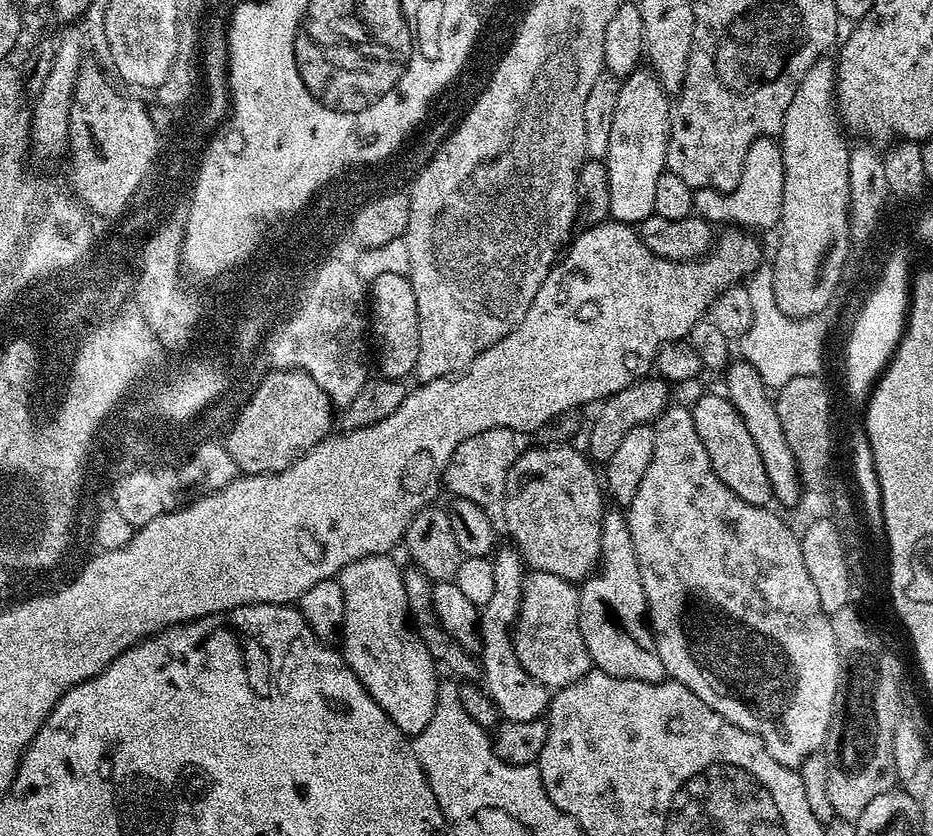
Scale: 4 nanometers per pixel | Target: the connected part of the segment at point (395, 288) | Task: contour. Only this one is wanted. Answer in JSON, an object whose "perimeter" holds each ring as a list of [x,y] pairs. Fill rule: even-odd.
{"perimeter":[[[383,272],[370,281],[370,336],[374,341],[374,360],[380,363],[379,375],[385,380],[411,377],[418,362],[418,302],[414,302],[414,286],[403,272]]]}

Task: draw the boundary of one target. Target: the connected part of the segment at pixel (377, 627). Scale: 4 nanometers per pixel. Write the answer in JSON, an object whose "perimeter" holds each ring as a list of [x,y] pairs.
{"perimeter":[[[391,555],[367,556],[347,564],[340,571],[339,582],[346,598],[346,614],[344,615],[344,631],[342,633],[342,655],[344,661],[354,670],[358,682],[366,686],[370,698],[386,710],[386,714],[410,738],[417,736],[430,722],[430,714],[434,714],[434,706],[438,698],[438,686],[441,677],[436,676],[438,665],[433,660],[430,650],[421,642],[419,636],[410,627],[406,590],[404,589],[404,572],[392,561]]]}

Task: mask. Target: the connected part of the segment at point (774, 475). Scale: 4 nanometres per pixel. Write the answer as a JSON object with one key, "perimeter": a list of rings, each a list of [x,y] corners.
{"perimeter":[[[736,358],[729,363],[723,373],[723,391],[728,401],[738,410],[742,416],[742,422],[746,422],[746,430],[750,430],[750,438],[754,438],[754,446],[758,446],[758,454],[762,454],[762,466],[766,466],[766,475],[770,477],[772,487],[772,499],[778,505],[788,508],[800,500],[802,485],[798,466],[794,458],[794,450],[790,450],[790,442],[786,442],[786,434],[782,434],[782,422],[778,422],[778,410],[776,401],[765,388],[758,370],[747,364],[743,358]]]}

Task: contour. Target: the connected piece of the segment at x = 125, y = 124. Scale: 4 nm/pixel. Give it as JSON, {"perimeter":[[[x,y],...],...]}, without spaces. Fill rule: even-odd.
{"perimeter":[[[88,62],[80,69],[77,84],[74,86],[69,130],[71,132],[70,153],[72,152],[70,169],[75,173],[80,195],[84,196],[88,204],[96,205],[97,212],[116,215],[116,212],[123,208],[129,193],[139,183],[152,155],[161,151],[162,148],[162,144],[156,141],[158,133],[151,120],[149,109],[128,96],[120,96],[119,90],[104,77],[103,70],[95,68]]]}

